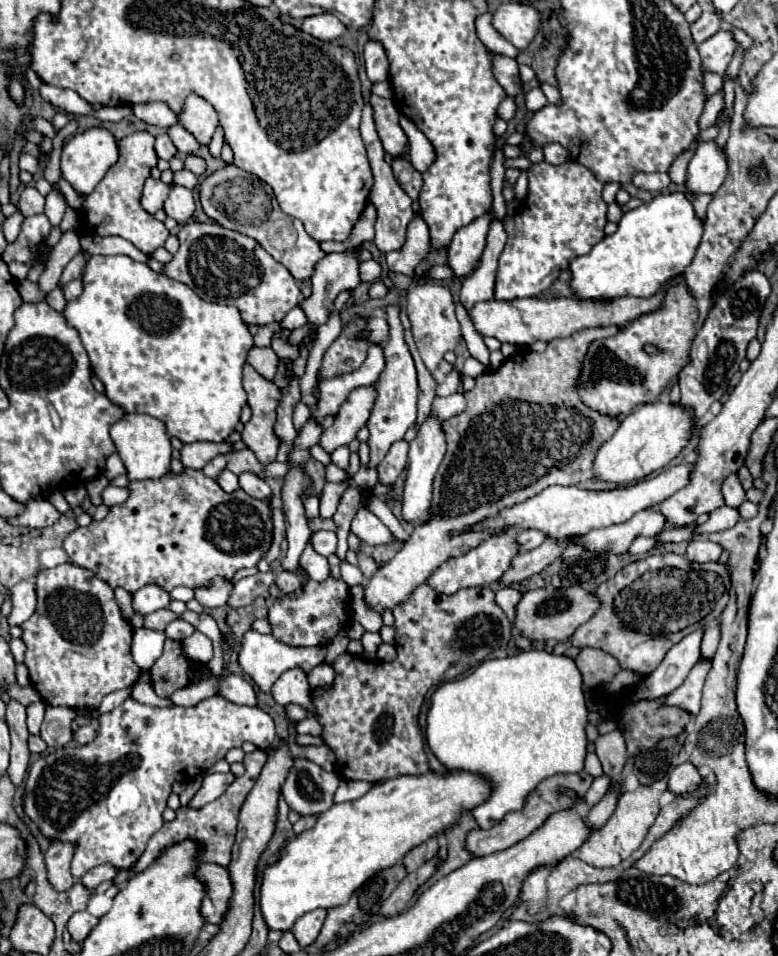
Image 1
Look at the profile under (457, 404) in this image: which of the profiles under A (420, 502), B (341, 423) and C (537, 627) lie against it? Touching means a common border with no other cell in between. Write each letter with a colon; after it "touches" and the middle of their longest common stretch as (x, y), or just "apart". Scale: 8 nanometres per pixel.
A: touches (436, 415)
B: apart
C: apart

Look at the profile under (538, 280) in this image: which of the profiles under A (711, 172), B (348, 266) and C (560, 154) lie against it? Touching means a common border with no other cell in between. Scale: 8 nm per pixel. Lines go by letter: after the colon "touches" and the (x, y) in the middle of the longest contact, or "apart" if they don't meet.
A: apart
B: apart
C: touches (556, 163)

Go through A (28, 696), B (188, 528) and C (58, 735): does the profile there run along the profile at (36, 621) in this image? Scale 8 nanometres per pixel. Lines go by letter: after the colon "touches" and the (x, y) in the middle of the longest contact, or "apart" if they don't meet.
A: touches (37, 691)
B: touches (93, 572)
C: touches (63, 706)

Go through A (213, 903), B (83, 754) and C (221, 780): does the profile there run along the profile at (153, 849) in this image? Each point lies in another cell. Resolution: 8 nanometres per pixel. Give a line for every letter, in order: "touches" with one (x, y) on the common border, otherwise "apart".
A: touches (214, 862)
B: touches (147, 844)
C: touches (214, 799)

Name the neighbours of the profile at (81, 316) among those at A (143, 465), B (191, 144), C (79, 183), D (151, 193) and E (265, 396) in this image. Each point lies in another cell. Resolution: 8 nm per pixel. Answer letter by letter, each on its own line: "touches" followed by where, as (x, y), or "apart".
A: touches (156, 418)
B: apart
C: apart
D: apart
E: touches (242, 383)

